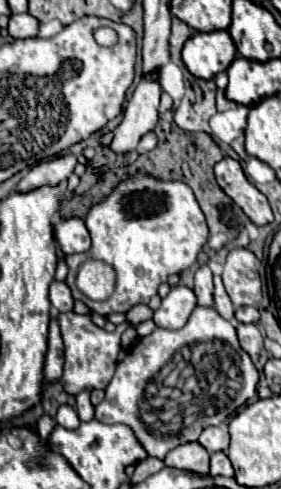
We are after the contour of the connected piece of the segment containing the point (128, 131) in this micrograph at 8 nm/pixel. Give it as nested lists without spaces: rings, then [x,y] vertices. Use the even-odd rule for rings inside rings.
[[[158,73],[148,75],[140,81],[140,85],[136,87],[132,99],[124,109],[124,119],[114,133],[110,151],[114,151],[116,155],[124,155],[136,149],[140,137],[156,127],[160,93],[162,89],[158,83]]]

